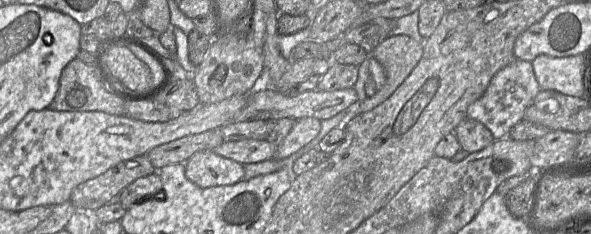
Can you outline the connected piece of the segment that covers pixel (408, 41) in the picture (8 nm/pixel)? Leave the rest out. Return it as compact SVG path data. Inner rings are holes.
M400 34L389 35L372 51L385 71L386 83L373 96L360 102L360 113L372 110L386 101L409 76L423 56L424 43Z

